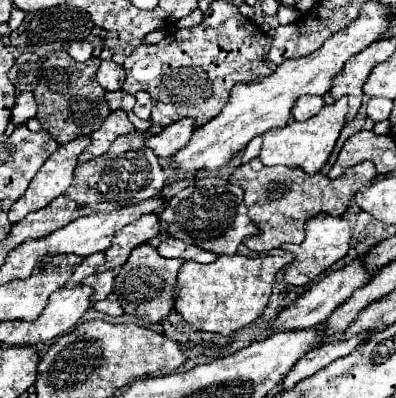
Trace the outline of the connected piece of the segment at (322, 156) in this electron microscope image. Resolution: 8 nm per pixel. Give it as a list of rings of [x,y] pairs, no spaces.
[[[341,97],[333,105],[325,105],[315,117],[307,119],[305,123],[289,121],[287,127],[265,133],[263,145],[261,145],[261,153],[259,153],[261,163],[263,165],[299,167],[299,169],[303,169],[309,175],[319,173],[325,167],[325,163],[327,163],[327,159],[329,159],[337,139],[339,139],[339,133],[341,133],[341,129],[345,125],[347,109],[349,109],[347,107],[347,97]]]

